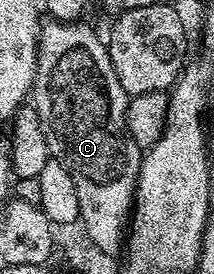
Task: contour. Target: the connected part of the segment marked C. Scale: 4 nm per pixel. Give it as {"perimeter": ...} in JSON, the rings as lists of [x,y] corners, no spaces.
{"perimeter":[[[49,19],[42,24],[41,36],[37,38],[37,77],[33,81],[31,90],[31,105],[36,109],[39,115],[39,123],[43,123],[43,135],[45,142],[49,148],[49,155],[52,160],[61,161],[63,167],[67,167],[67,171],[71,175],[71,179],[75,179],[75,187],[79,195],[79,211],[81,212],[80,224],[83,226],[86,238],[96,248],[102,249],[112,255],[122,252],[123,246],[127,241],[127,226],[131,220],[133,212],[133,203],[137,192],[137,176],[141,170],[141,159],[143,150],[131,138],[129,131],[125,127],[125,116],[127,115],[127,107],[130,103],[130,96],[123,91],[123,87],[119,84],[119,75],[115,75],[115,67],[111,63],[111,55],[109,54],[109,46],[101,37],[86,23],[66,23]]]}

